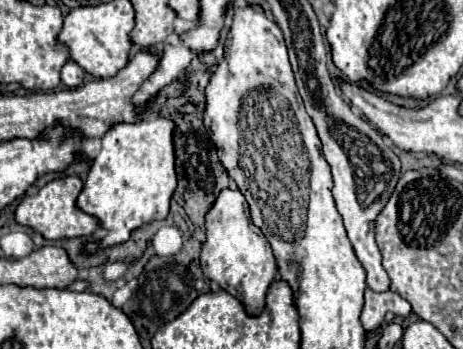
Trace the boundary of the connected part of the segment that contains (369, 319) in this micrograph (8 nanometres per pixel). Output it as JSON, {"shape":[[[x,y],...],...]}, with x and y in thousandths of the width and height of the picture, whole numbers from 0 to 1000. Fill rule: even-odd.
{"shape":[[[790,828],[786,880],[782,880],[782,903],[778,903],[782,937],[786,937],[790,948],[808,948],[812,937],[825,931],[829,903],[834,903],[838,891],[847,891],[851,903],[873,908],[873,914],[881,914],[881,908],[890,903],[886,868],[881,868],[873,851],[864,851],[860,840],[851,840],[851,834],[808,840],[803,828]]]}

